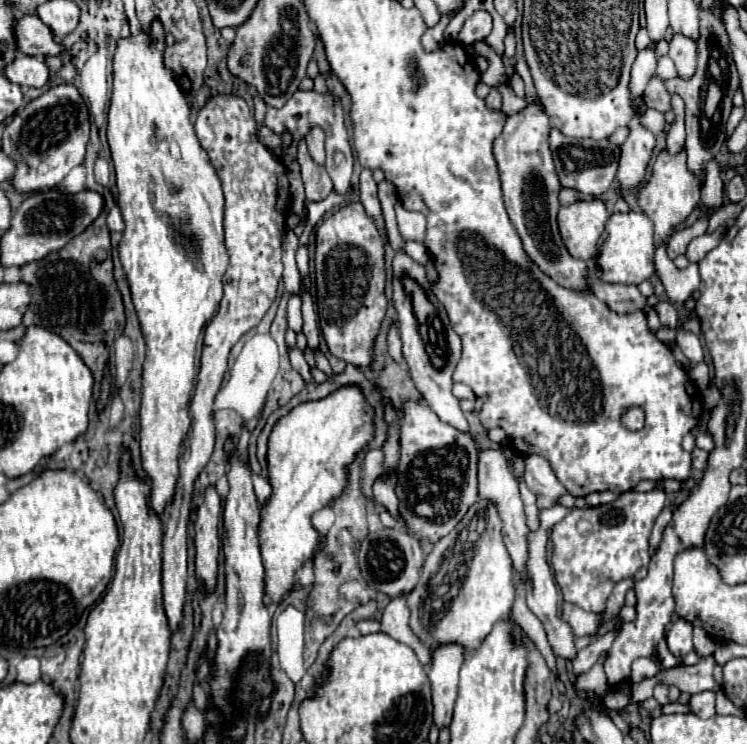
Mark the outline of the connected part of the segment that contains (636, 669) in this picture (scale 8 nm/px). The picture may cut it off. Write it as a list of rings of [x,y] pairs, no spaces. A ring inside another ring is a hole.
[[[649,657],[649,659],[637,659],[637,661],[633,663],[631,681],[633,681],[633,683],[639,683],[639,681],[643,681],[643,679],[655,677],[657,673],[659,673],[659,663],[657,663],[653,657]]]

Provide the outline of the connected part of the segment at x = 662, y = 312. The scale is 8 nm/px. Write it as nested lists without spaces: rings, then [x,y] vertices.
[[[661,301],[661,303],[655,305],[655,309],[657,309],[659,319],[661,319],[663,325],[667,325],[667,327],[677,327],[677,323],[679,323],[679,311],[677,311],[675,303],[671,303],[671,301]]]

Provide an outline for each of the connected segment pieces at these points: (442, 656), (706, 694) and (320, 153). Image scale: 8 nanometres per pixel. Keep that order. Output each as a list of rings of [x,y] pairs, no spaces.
[[[441,643],[431,649],[429,681],[433,691],[433,721],[437,727],[449,725],[457,699],[459,669],[465,661],[465,647],[459,643]]]
[[[703,691],[697,695],[691,695],[689,701],[693,713],[701,719],[709,719],[715,715],[715,693],[713,691]]]
[[[311,129],[311,133],[305,137],[307,141],[307,149],[309,149],[309,155],[315,163],[323,165],[325,163],[325,149],[323,149],[323,131],[321,129]]]

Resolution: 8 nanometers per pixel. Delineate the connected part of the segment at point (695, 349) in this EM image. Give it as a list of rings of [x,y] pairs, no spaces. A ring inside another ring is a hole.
[[[677,331],[677,345],[681,347],[681,351],[685,353],[685,357],[691,363],[691,369],[703,361],[703,349],[699,343],[699,337],[687,331]]]

